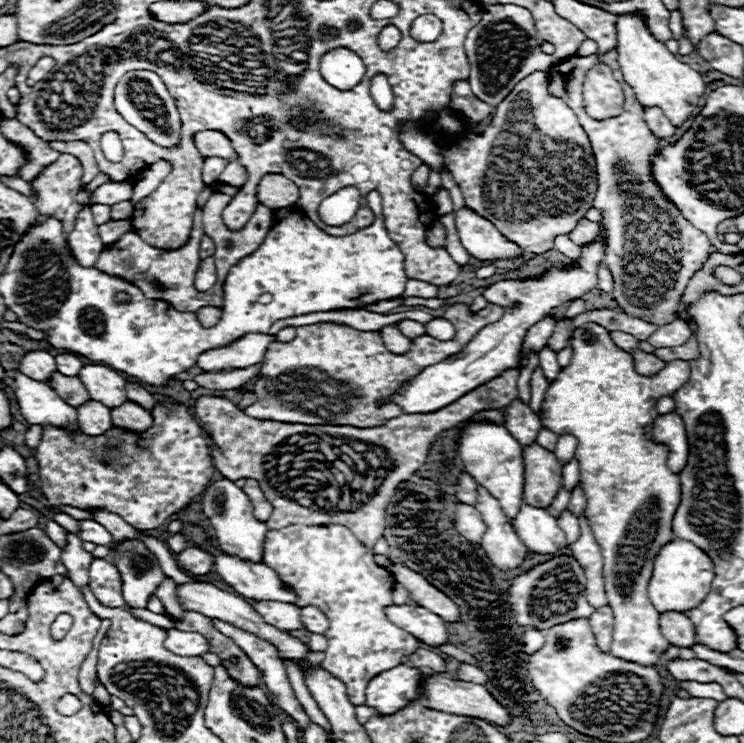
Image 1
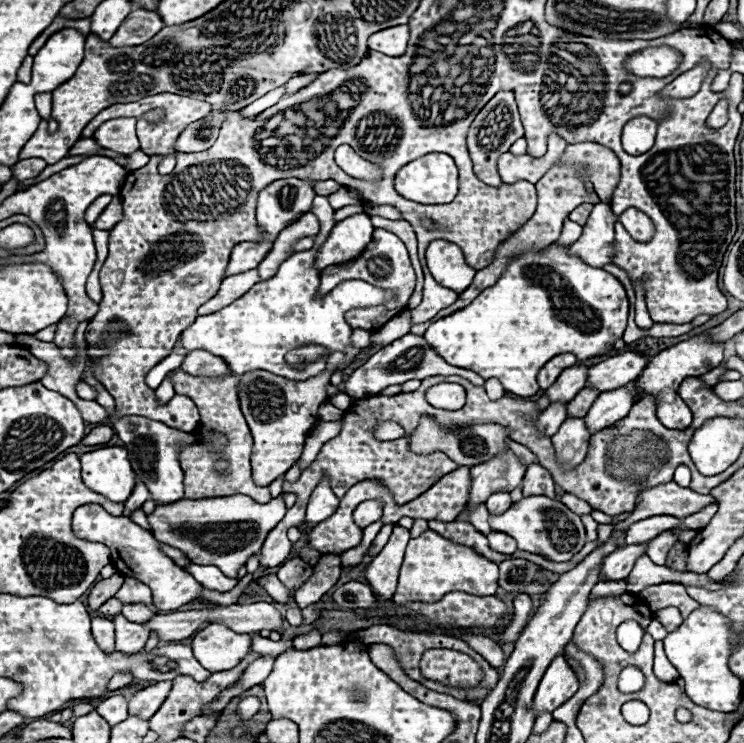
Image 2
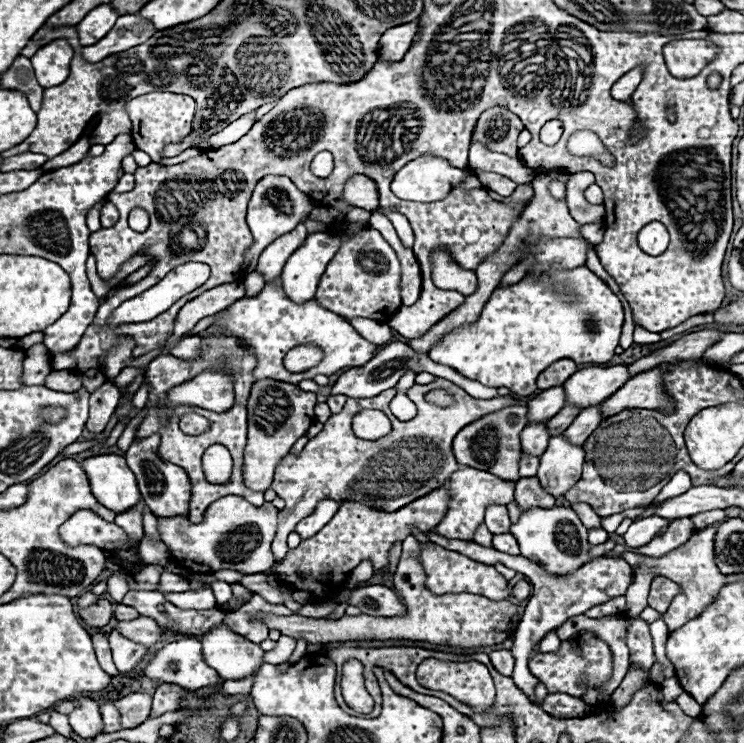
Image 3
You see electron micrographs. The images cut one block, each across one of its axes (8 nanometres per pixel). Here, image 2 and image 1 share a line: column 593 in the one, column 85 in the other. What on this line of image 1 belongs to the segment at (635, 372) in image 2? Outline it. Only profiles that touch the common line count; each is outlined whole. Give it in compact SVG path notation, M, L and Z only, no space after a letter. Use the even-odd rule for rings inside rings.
M88 364L82 368L80 380L82 380L82 384L86 384L86 390L90 392L92 400L102 402L108 408L116 408L116 406L128 402L126 380L108 366Z

